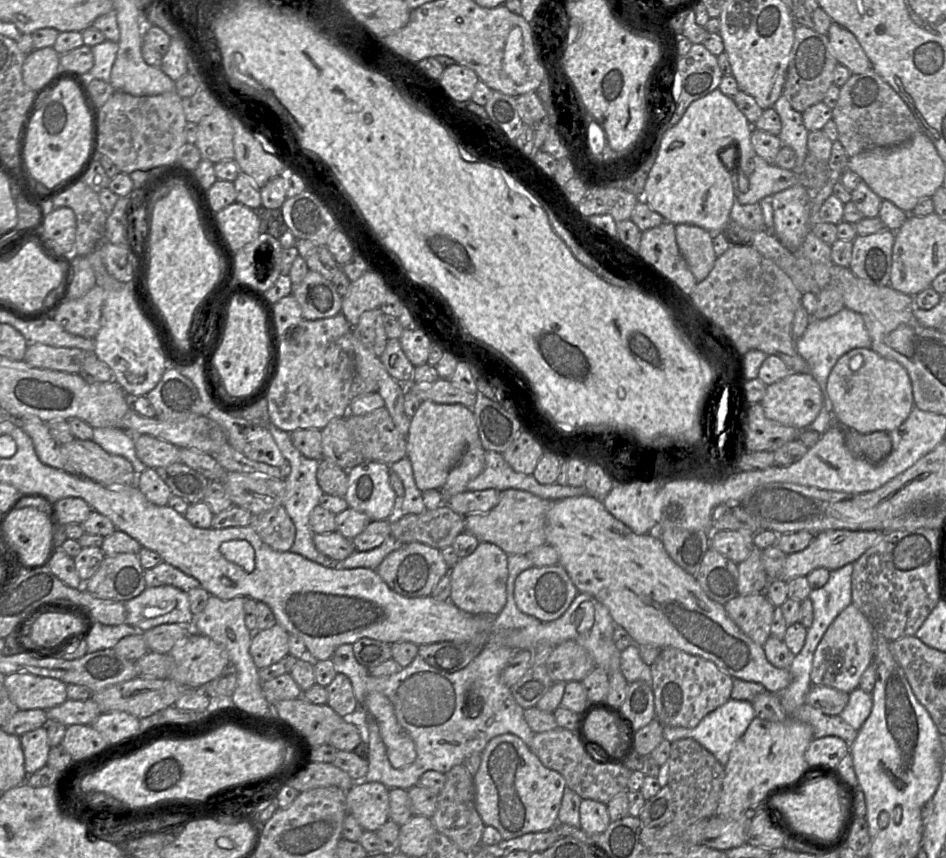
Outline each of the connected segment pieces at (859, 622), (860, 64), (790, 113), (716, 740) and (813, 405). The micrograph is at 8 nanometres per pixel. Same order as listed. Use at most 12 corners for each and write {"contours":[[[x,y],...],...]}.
{"contours":[[[851,603],[814,652],[812,685],[851,693],[874,659],[873,623]],[[832,22],[831,54],[851,74],[872,68],[849,30]],[[781,95],[772,107],[779,115],[782,146],[796,154],[795,173],[804,173],[809,131],[802,113]],[[729,699],[694,728],[664,726],[671,743],[694,739],[725,767],[754,718],[750,701]],[[809,373],[768,385],[768,419],[809,429],[823,396]]]}

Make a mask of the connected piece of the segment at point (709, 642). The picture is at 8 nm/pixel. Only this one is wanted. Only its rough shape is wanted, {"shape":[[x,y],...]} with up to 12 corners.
{"shape":[[590,495],[550,503],[546,543],[634,644],[733,679],[791,683],[678,566]]}

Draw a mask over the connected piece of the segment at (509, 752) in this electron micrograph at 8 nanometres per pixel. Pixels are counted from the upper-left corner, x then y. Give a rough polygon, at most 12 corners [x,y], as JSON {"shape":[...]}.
{"shape":[[492,738],[475,806],[503,840],[558,823],[565,778]]}

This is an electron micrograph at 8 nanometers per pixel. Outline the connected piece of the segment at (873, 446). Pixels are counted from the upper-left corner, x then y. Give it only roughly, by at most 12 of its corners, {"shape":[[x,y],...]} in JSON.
{"shape":[[844,428],[854,456],[873,464],[892,450],[886,431],[862,434]]}

